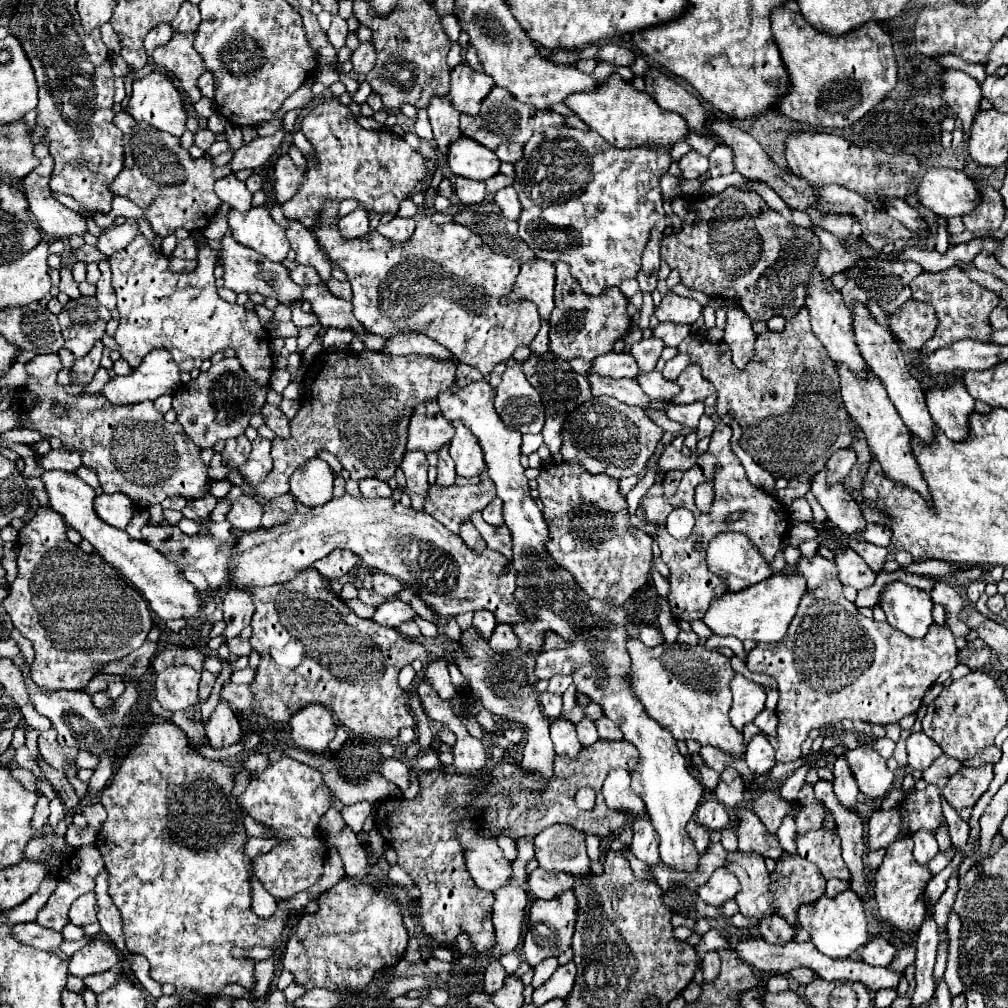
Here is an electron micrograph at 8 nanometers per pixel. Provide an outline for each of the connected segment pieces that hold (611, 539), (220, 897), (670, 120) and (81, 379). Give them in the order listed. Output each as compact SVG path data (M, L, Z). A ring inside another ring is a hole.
M554 464L552 468L542 468L536 482L548 524L548 556L566 568L590 598L608 600L616 608L622 606L646 584L654 556L652 536L632 524L626 500L618 492L618 480L588 474L576 464Z
M152 716L152 720L142 726L142 734L140 734L136 746L130 748L130 752L122 758L120 768L114 774L114 778L110 780L110 784L100 792L100 802L104 804L108 818L104 820L102 828L98 830L96 848L100 850L106 870L110 872L110 890L108 892L110 892L116 908L120 910L122 932L126 936L128 950L144 954L148 958L150 976L156 982L160 982L160 984L170 982L176 986L176 990L200 990L204 996L216 996L218 990L228 982L238 982L246 990L250 990L252 982L254 982L254 962L250 962L248 958L234 958L230 954L230 950L234 946L244 948L244 950L250 950L254 946L272 948L282 938L286 920L290 916L290 910L284 906L286 900L276 900L278 908L270 918L260 918L252 910L252 876L254 876L252 858L244 854L244 846L248 842L248 836L244 832L244 810L236 804L232 788L234 788L234 768L230 762L212 760L212 758L202 756L200 752L196 752L196 748L188 742L186 734L174 722L164 720L160 716Z
M618 74L608 76L600 82L600 92L584 92L576 96L568 96L566 106L570 106L592 130L596 130L602 138L606 138L612 146L628 150L628 148L668 148L676 142L686 140L690 134L688 124L676 112L664 110L648 96L646 92L636 90L630 82L622 80Z
M96 342L96 348L92 348L92 352L80 360L74 362L72 366L72 372L70 372L70 378L72 378L72 384L78 384L78 386L86 386L88 382L92 382L92 376L96 374L96 370L100 368L100 358L102 358L102 342Z

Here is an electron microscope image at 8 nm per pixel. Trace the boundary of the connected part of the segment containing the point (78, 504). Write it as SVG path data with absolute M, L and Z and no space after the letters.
M44 470L44 474L40 476L50 504L52 508L62 514L62 518L66 520L66 524L70 528L74 528L76 532L80 532L80 536L84 540L88 540L94 550L112 566L148 600L150 610L160 616L162 620L168 618L188 618L194 620L200 616L200 602L196 598L196 588L184 578L184 574L174 566L162 554L158 554L156 550L148 548L148 544L144 544L142 540L134 540L130 538L124 530L112 528L110 524L104 524L100 520L100 516L96 516L94 512L94 498L96 492L92 486L88 486L84 480L80 480L74 472L60 472L60 470Z

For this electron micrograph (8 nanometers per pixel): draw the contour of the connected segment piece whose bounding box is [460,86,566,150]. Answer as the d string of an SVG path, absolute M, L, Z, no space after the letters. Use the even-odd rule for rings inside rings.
M494 86L490 90L490 94L482 100L480 112L476 116L468 116L468 114L460 116L462 134L476 140L476 142L480 142L482 146L486 146L490 150L498 148L504 142L522 142L522 144L526 144L530 140L530 136L534 134L534 124L538 126L538 132L546 132L550 126L564 126L566 122L564 122L564 116L558 114L558 112L550 112L550 110L540 112L538 108L532 108L530 104L518 102L508 90L504 90L500 86Z

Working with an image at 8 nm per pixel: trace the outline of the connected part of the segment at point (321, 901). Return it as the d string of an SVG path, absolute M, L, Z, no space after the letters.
M344 876L318 898L318 910L304 914L294 938L286 944L284 970L294 974L294 982L312 988L352 988L362 990L376 972L398 964L408 946L408 932L400 906L390 894L360 880Z

